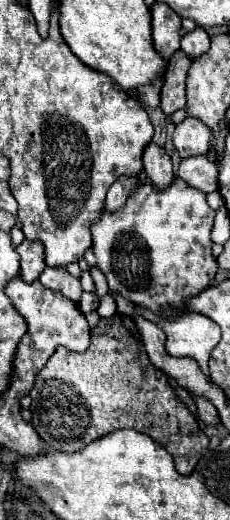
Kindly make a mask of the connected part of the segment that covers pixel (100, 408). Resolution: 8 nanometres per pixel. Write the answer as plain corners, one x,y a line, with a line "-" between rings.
119,314
101,320
91,330
91,344
85,352
57,348
37,374
29,396
33,400
31,424
39,438
57,452
79,452
113,430
137,430
151,436
173,456
179,474
191,474
209,444
197,420
175,396
165,372
155,366
151,370
139,334
129,332

